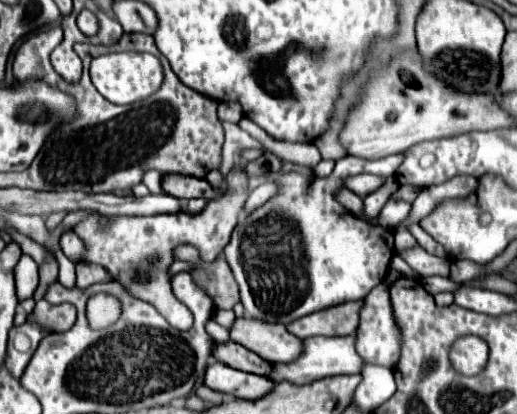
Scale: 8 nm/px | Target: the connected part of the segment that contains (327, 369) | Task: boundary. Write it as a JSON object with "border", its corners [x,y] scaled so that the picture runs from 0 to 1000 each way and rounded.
{"border":[[[607,812],[588,821],[592,826],[592,855],[576,865],[576,874],[561,874],[561,884],[538,884],[538,903],[530,903],[530,923],[557,918],[569,928],[600,928],[607,918],[631,913],[631,908],[654,908],[654,903],[696,903],[708,884],[708,870],[689,845],[689,816],[631,816],[631,812]]]}

